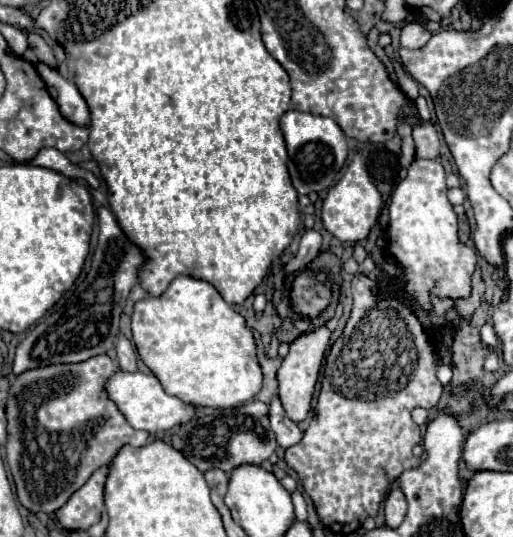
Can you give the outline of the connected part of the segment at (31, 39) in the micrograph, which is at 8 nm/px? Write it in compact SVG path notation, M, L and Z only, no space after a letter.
M28 33L28 45L30 45L30 49L36 53L36 57L38 57L44 65L56 67L54 51L52 51L52 47L42 39L42 35L38 35L38 33Z

